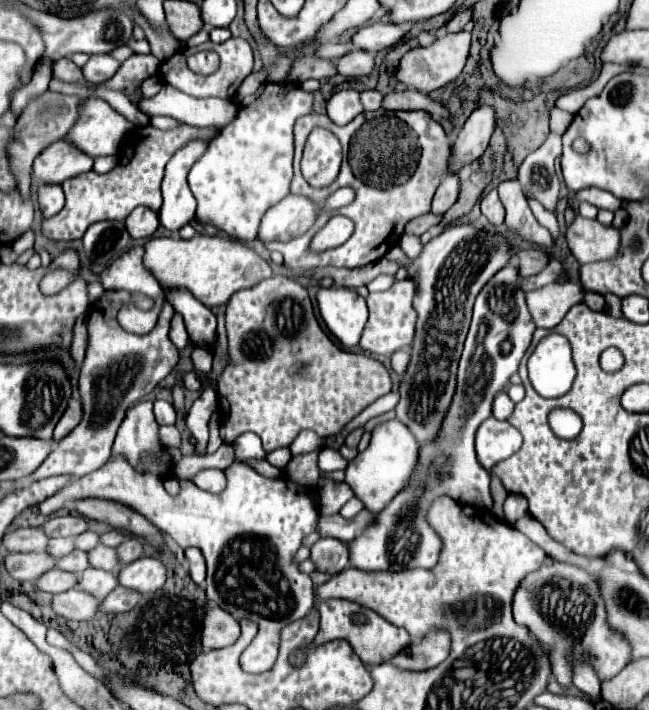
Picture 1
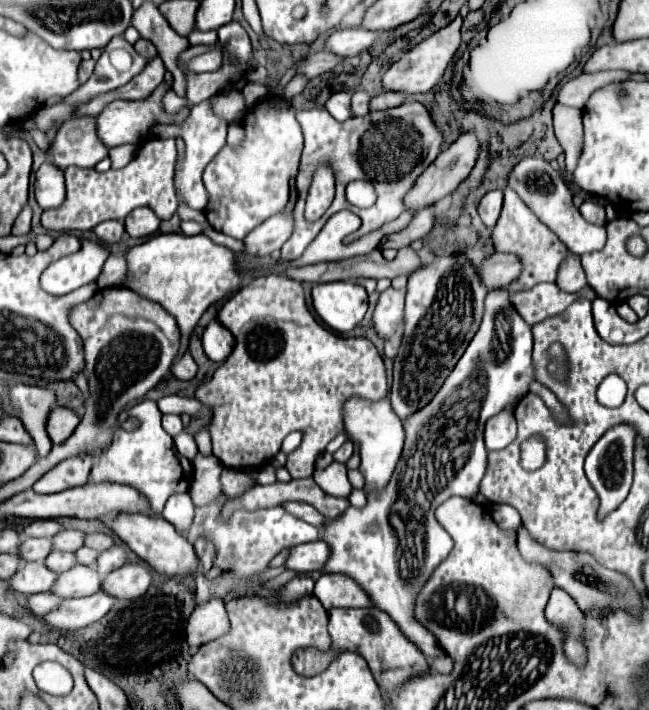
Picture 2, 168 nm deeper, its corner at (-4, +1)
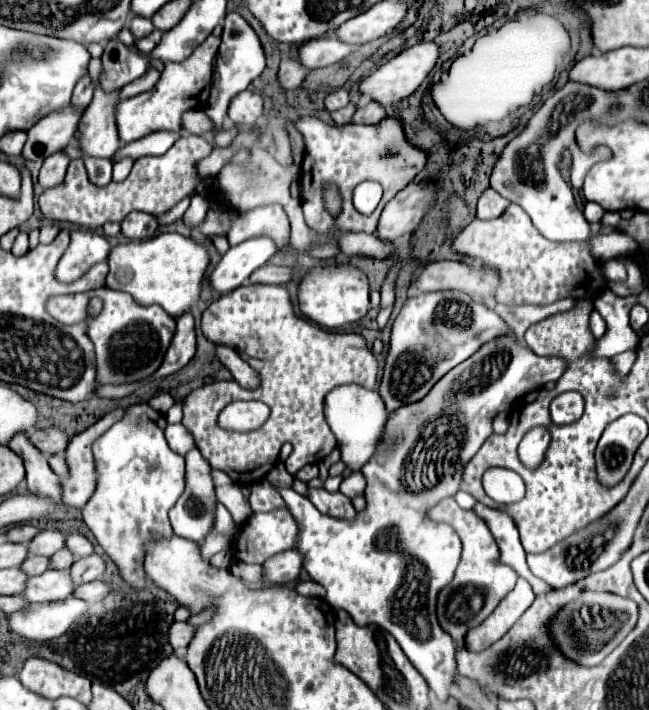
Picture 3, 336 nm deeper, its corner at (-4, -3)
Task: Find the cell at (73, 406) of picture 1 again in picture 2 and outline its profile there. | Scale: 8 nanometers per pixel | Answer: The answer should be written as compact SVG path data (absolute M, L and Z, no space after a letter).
M54 408L46 420L46 432L54 444L62 444L76 430L80 418L68 408Z

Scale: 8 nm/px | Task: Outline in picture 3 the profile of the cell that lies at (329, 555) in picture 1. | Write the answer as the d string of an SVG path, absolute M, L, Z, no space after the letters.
M292 548L292 550L284 550L276 556L272 556L266 564L264 564L264 576L268 582L276 582L276 584L292 584L298 580L300 572L304 566L304 556Z

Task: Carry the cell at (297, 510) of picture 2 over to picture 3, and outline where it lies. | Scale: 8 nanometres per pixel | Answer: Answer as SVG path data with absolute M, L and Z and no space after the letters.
M266 478L252 484L250 506L254 512L270 512L270 510L278 510L278 508L288 508L286 502L276 492L276 488Z

